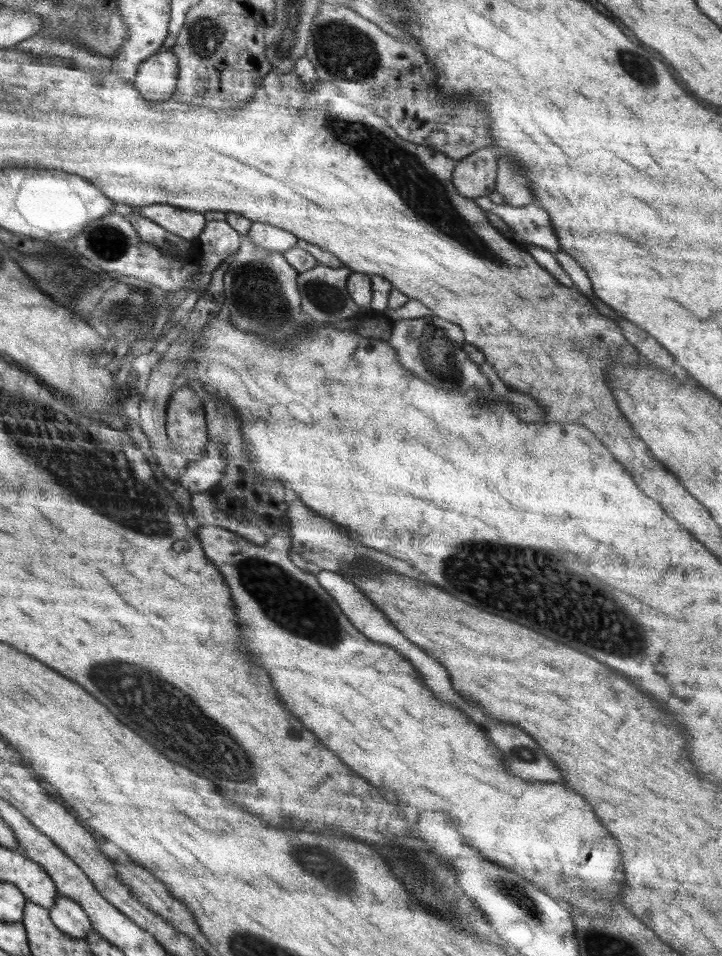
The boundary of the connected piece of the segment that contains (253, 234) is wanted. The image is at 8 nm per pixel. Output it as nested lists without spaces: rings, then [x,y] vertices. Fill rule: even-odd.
[[[253,222],[250,230],[245,234],[246,239],[254,242],[256,246],[270,250],[270,252],[283,253],[297,246],[297,236],[272,224]]]

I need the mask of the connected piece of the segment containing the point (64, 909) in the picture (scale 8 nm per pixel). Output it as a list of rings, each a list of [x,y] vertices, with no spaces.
[[[66,896],[56,898],[54,906],[50,908],[50,917],[64,934],[72,938],[85,939],[93,928],[82,906]]]

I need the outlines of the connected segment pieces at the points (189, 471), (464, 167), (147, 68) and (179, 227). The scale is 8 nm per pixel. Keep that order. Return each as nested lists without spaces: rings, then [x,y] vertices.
[[[209,440],[206,454],[202,458],[189,463],[180,476],[180,485],[191,495],[211,489],[224,475],[224,456],[218,450],[218,444]]]
[[[492,146],[456,162],[452,184],[460,195],[474,200],[480,196],[488,196],[496,190],[498,153],[500,150]]]
[[[160,47],[156,53],[140,63],[133,82],[148,101],[164,101],[175,93],[178,74],[176,53],[170,47]]]
[[[116,203],[112,213],[128,216],[128,213],[134,211],[134,209],[136,209],[140,215],[144,215],[144,217],[159,223],[162,228],[188,240],[197,237],[207,223],[206,218],[201,212],[181,209],[180,207],[166,203],[156,203],[155,205],[146,206]]]

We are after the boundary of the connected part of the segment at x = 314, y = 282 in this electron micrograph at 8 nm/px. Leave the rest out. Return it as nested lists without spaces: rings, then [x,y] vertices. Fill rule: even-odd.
[[[319,263],[312,270],[299,273],[297,287],[300,291],[301,309],[314,321],[322,324],[349,320],[359,312],[359,307],[352,302],[347,282],[352,270],[347,266],[326,266]]]

